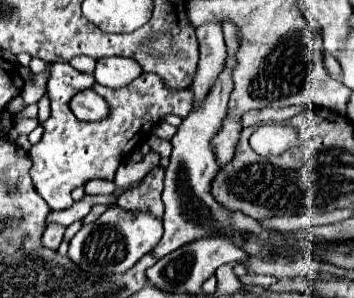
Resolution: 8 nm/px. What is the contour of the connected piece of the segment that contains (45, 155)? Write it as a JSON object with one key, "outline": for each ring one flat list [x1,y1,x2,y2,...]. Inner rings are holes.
{"outline":[[58,63,58,65,48,65,48,69,50,69,50,79,48,79,48,97,50,97,50,101,52,101,52,113,50,113,50,117,48,117,48,133,44,133,44,137,42,137,42,139,40,139,40,141,38,141,38,143,37,143,37,144,36,144,36,145,33,145,33,146,32,146,32,147,31,147,31,149,30,149,30,151,29,151,29,156,30,156,30,159,32,159,32,163,34,163,34,167,32,167,32,181,34,181,34,187,36,187,36,191,38,191,38,195,40,195,40,197,42,197,42,199,44,199,44,201,46,201,46,203,48,203,48,207,50,207,50,209,54,209,54,211,60,211,60,209,68,209,68,207,70,207,70,205,72,205,72,203,74,203,74,199,72,199,72,197,70,197,70,191,72,191,72,189,74,189,74,187,82,187,82,185,84,185,84,183,86,183,86,181,90,181,90,179,94,179,94,177,96,177,96,179,108,179,108,181,114,181,114,175,116,175,116,169,118,169,118,167,120,167,120,163,122,163,122,161,124,161,124,159,126,159,126,155,130,155,130,153,132,153,132,151,134,151,134,149,136,149,136,147,138,147,138,143,142,143,142,141,146,141,146,135,148,135,148,133,150,133,150,129,152,129,152,127,154,127,154,125,156,125,156,123,158,123,158,121,160,121,160,117,164,117,164,115,168,115,168,113,172,113,172,115,178,115,178,117,182,117,182,119,184,119,184,117,186,117,186,115,188,115,188,113,190,113,190,105,192,105,192,91,190,91,190,89,178,89,178,91,174,91,174,89,168,89,168,87,166,87,166,85,164,85,164,83,162,83,162,77,158,77,158,75,156,75,156,73,142,73,142,75,140,75,140,77,138,77,138,79,134,79,134,81,132,81,132,83,130,83,130,85,127,85,127,86,126,86,126,87,122,87,122,88,120,88,120,89,110,89,110,88,108,88,108,87,104,87,104,86,102,86,102,85,100,85,100,84,98,84,98,83,96,83,96,81,94,81,94,77,92,77,92,75,86,75,86,73,80,73,80,71,76,71,76,69,74,69,74,67,70,67,70,65,68,65,68,63],[94,83,96,83,96,84,95,84,95,85,94,85],[92,85,94,85,94,87,93,87,93,90,95,90,95,92,96,92,96,93,97,93,97,94,99,94,99,95,100,95,100,96,102,96,102,97,103,97,103,98,104,98,104,100,105,100,105,101,106,101,106,103,107,103,107,104,108,104,108,106,109,106,109,108,110,108,110,109,111,109,111,111,110,111,110,114,109,114,109,115,108,115,108,117,106,117,106,119,102,119,102,121,78,121,78,119,76,119,76,117,74,117,74,115,72,115,72,111,70,111,70,107,68,107,68,101,70,101,70,99,72,99,72,95,74,95,74,93,76,93,76,91,80,91,80,89,90,89,90,87,92,87]]}

